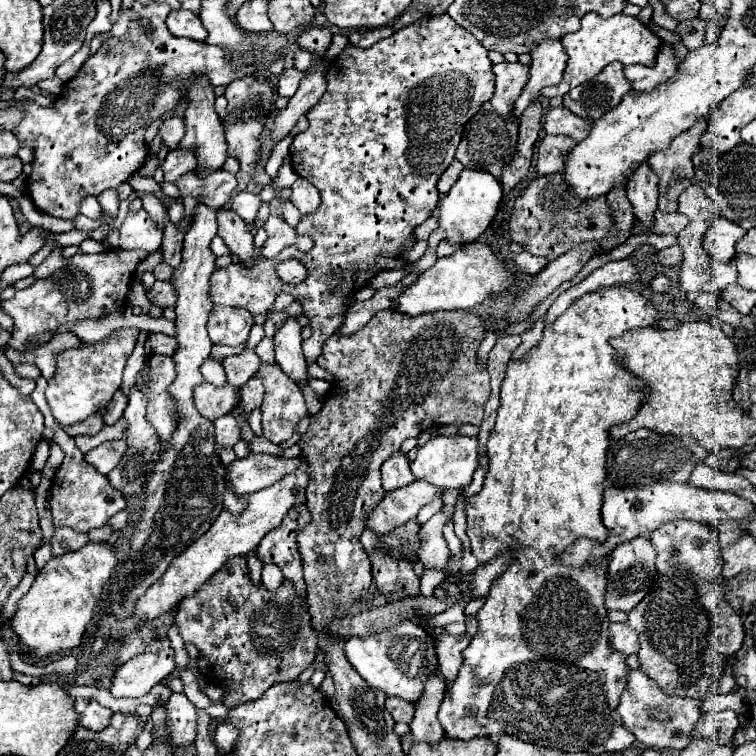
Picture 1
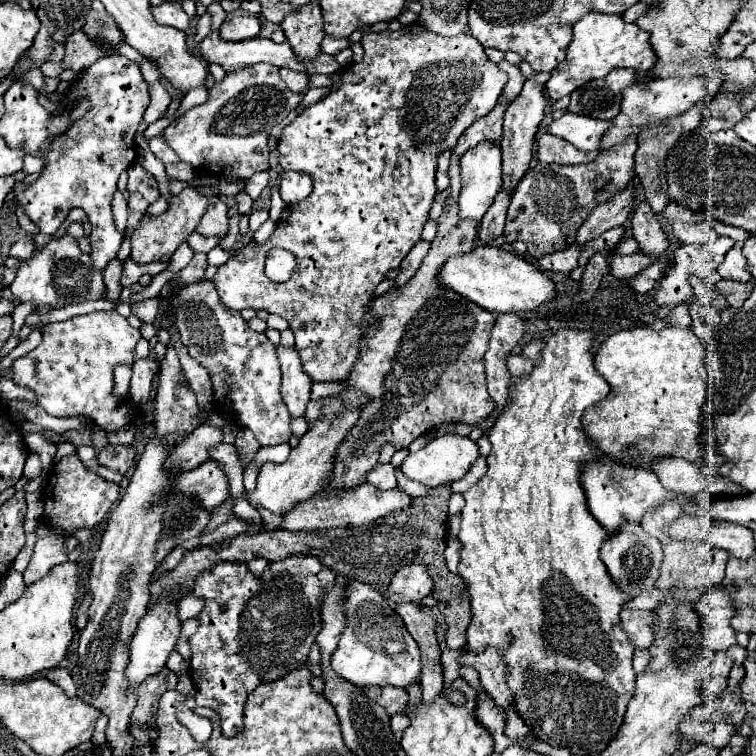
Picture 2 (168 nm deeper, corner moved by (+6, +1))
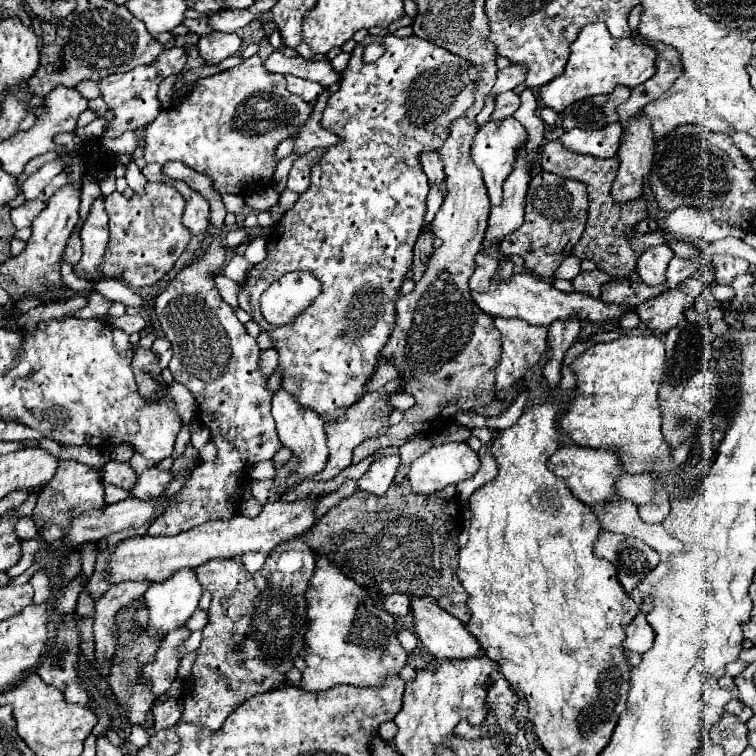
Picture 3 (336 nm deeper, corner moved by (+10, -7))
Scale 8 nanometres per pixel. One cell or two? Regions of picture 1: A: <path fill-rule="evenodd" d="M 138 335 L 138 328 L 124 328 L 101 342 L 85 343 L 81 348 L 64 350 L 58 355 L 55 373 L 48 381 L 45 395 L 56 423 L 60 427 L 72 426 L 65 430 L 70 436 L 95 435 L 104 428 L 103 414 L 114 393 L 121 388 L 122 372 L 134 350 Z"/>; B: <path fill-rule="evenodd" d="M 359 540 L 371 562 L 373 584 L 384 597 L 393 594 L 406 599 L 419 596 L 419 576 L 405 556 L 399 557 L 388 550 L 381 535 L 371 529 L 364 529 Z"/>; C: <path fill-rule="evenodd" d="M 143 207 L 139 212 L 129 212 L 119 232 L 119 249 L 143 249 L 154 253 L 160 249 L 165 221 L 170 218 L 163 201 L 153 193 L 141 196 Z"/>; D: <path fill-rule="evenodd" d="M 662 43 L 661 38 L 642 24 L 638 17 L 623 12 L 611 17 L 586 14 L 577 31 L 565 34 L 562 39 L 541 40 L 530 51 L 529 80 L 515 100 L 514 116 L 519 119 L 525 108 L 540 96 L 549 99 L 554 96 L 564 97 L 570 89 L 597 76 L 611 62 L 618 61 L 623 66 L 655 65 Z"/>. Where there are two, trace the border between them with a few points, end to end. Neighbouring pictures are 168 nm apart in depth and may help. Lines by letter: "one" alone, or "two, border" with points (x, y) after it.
A: two, border (106, 407), (96, 410), (72, 426)
B: one
C: two, border (143, 207), (151, 220), (162, 231)
D: two, border (561, 39), (567, 60), (560, 81), (545, 86), (539, 92), (540, 95)

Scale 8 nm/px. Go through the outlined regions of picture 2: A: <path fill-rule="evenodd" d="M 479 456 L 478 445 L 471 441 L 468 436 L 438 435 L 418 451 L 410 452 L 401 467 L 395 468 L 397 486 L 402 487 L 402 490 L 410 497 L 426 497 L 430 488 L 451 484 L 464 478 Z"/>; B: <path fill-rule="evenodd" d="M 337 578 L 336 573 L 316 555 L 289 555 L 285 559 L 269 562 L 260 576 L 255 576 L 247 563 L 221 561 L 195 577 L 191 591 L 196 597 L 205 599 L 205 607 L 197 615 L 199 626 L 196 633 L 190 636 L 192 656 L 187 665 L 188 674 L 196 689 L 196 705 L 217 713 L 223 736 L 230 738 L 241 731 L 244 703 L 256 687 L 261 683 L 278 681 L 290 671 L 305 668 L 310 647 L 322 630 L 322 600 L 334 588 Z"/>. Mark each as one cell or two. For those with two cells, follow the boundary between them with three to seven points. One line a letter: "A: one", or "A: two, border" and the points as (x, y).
A: two, border (401, 467), (400, 470), (408, 478), (416, 480), (429, 488)
B: one

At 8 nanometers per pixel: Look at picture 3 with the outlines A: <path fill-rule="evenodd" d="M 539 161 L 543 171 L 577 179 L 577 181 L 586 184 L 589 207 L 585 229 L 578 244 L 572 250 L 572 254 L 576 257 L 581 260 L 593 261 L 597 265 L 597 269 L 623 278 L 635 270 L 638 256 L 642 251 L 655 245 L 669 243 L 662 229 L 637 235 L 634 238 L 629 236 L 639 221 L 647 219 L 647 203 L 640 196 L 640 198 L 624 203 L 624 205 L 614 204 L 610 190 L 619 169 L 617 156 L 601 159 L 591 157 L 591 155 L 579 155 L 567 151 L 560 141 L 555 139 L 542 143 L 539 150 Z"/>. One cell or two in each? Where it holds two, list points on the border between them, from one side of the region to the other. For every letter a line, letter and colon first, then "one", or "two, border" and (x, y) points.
A: one

